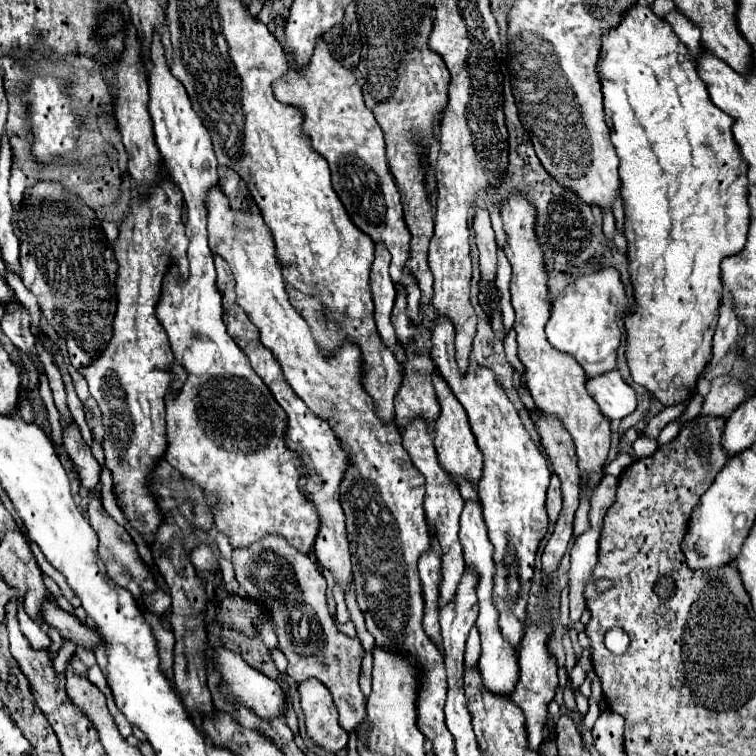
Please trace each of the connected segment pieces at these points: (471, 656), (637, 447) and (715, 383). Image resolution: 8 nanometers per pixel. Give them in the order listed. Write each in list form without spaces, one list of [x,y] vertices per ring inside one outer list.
[[[474,625],[466,641],[466,663],[468,665],[478,663],[478,657],[480,657],[480,637],[478,637],[478,627]]]
[[[638,437],[638,441],[634,443],[634,451],[636,451],[636,457],[648,457],[656,451],[656,439],[646,439],[646,437]]]
[[[722,375],[712,379],[710,393],[704,399],[702,413],[704,415],[720,415],[720,417],[730,417],[732,411],[744,401],[746,391],[744,385],[730,375]]]

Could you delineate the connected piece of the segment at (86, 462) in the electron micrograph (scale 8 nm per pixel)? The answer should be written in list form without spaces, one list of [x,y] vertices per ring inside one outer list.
[[[70,425],[64,429],[64,451],[70,457],[82,487],[86,489],[94,489],[100,483],[100,473],[102,467],[100,463],[92,457],[90,447],[86,445],[86,441],[82,439],[78,425]]]

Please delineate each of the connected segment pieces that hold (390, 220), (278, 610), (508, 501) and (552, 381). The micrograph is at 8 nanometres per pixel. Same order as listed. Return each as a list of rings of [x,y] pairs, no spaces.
[[[320,37],[308,67],[304,67],[304,71],[292,71],[292,67],[288,67],[286,75],[276,79],[272,87],[278,101],[290,103],[304,111],[304,131],[308,133],[312,147],[328,161],[334,191],[338,193],[354,225],[372,241],[382,241],[388,247],[392,255],[390,277],[394,283],[402,283],[408,291],[408,317],[412,321],[420,321],[420,289],[416,281],[404,273],[404,263],[410,253],[410,233],[404,223],[398,187],[388,169],[382,131],[372,111],[364,105],[362,89],[356,83],[356,77],[332,57],[326,41]]]
[[[268,535],[248,549],[234,549],[232,567],[240,587],[268,607],[280,651],[288,659],[288,677],[296,679],[298,683],[306,681],[308,677],[322,681],[334,697],[344,731],[360,737],[358,731],[366,715],[364,695],[358,685],[362,645],[358,639],[348,639],[342,631],[338,631],[328,611],[326,579],[318,565],[312,563],[308,555],[290,547],[282,535]]]
[[[434,317],[432,319],[432,361],[440,369],[440,375],[450,385],[456,399],[468,413],[472,433],[476,435],[478,447],[484,455],[484,473],[478,481],[478,497],[484,507],[484,521],[488,527],[488,537],[494,545],[494,597],[496,609],[500,611],[500,633],[512,647],[518,649],[524,635],[526,621],[526,605],[528,593],[534,577],[534,559],[536,549],[542,537],[548,531],[548,515],[546,515],[546,489],[550,483],[550,469],[540,453],[540,449],[530,439],[524,429],[516,407],[504,395],[504,389],[496,383],[494,373],[486,367],[468,367],[468,373],[462,377],[458,373],[458,365],[454,359],[454,325],[448,319]]]
[[[514,191],[508,199],[500,205],[500,217],[504,223],[506,233],[506,257],[512,265],[512,281],[510,281],[510,295],[512,295],[512,307],[516,311],[514,331],[518,341],[518,359],[524,365],[524,379],[530,389],[530,395],[540,411],[546,415],[556,415],[566,431],[572,435],[578,455],[578,467],[582,471],[582,477],[590,481],[590,487],[586,489],[588,495],[592,495],[592,487],[600,483],[602,479],[602,467],[610,449],[610,421],[600,415],[600,409],[596,407],[596,401],[586,393],[586,375],[580,363],[572,359],[572,355],[560,355],[556,351],[544,333],[544,325],[550,317],[550,299],[548,299],[548,273],[544,273],[544,251],[540,251],[540,243],[536,239],[536,209]]]

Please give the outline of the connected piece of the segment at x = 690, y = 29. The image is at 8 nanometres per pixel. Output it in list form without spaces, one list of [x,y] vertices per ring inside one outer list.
[[[672,9],[666,17],[668,23],[672,23],[672,29],[676,33],[676,37],[686,43],[686,49],[694,53],[694,59],[700,55],[700,29],[698,25],[694,25],[694,21],[688,21],[686,15],[682,15],[678,9]]]

